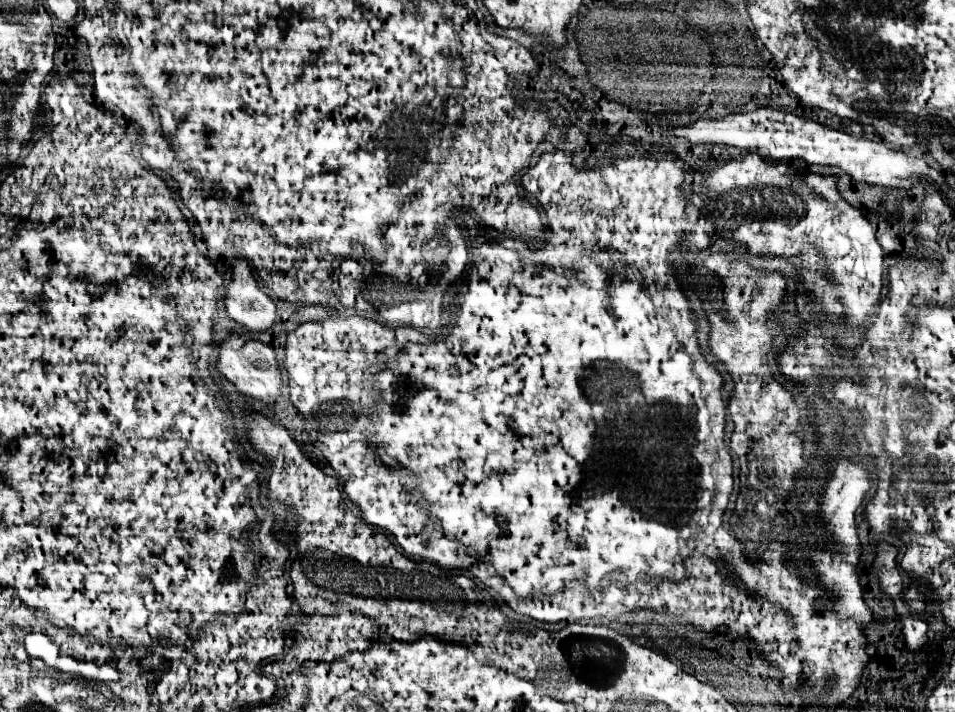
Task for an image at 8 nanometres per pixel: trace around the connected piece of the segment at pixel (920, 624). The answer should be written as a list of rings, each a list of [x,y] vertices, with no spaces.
[[[913,616],[907,618],[907,624],[903,624],[903,628],[901,628],[907,650],[919,652],[919,650],[923,650],[923,646],[927,646],[927,642],[929,642],[927,628],[929,628],[929,624],[925,620],[913,618]]]

